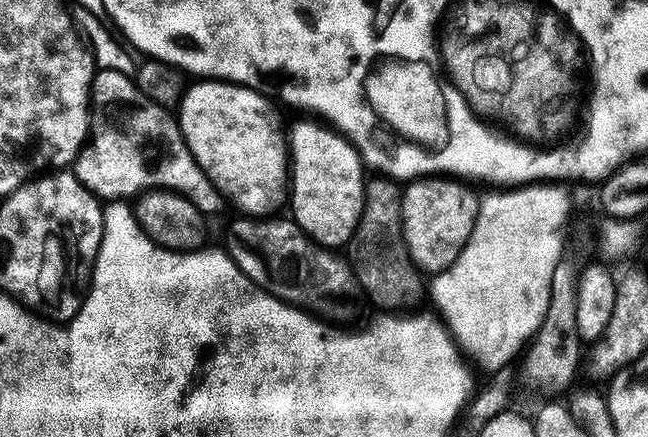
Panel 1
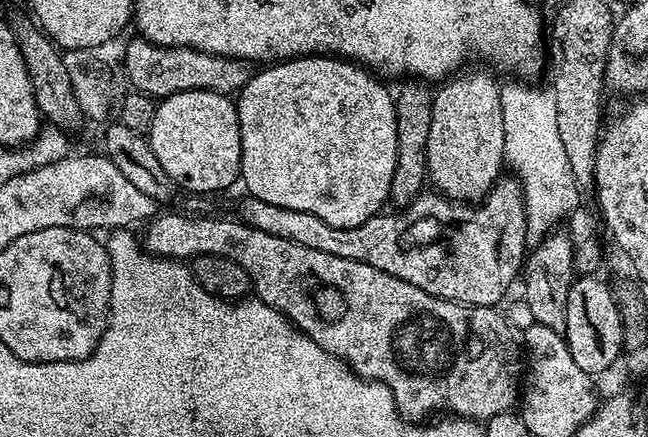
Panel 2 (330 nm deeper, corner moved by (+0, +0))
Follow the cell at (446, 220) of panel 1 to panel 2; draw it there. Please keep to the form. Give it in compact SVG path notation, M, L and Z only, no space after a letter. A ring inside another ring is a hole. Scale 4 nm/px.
M468 71L453 75L435 89L430 139L426 141L427 179L431 187L440 195L461 204L483 201L506 168L506 130L502 126L501 85L496 84L491 71Z

